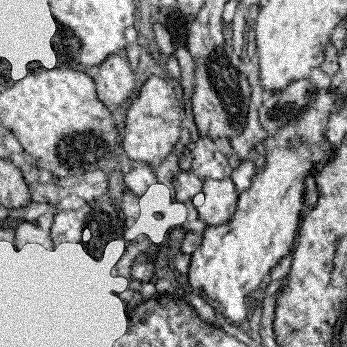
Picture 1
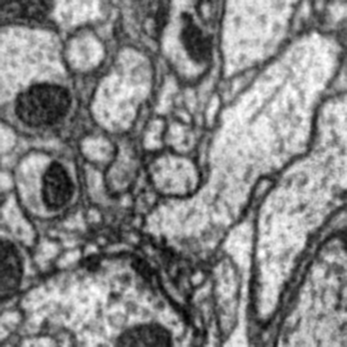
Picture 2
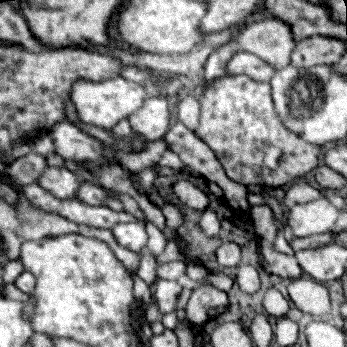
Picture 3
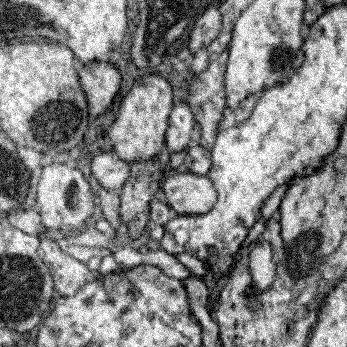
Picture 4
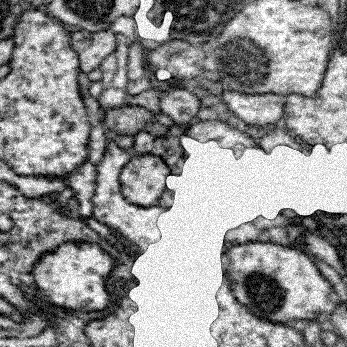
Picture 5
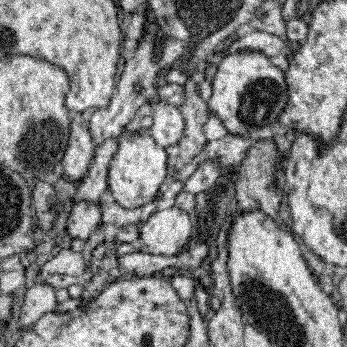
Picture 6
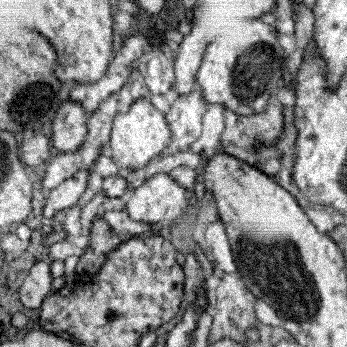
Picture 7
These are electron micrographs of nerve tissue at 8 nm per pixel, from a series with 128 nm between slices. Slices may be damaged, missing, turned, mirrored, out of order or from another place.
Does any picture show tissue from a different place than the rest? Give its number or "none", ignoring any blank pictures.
3

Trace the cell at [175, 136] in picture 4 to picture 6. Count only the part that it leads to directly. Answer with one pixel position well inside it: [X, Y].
[168, 126]

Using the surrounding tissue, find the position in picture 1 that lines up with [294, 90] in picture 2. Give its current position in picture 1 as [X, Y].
[326, 115]

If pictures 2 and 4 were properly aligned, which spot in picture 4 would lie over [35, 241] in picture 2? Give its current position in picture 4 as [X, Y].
[57, 258]

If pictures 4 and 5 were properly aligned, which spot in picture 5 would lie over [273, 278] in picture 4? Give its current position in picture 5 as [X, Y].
[54, 254]

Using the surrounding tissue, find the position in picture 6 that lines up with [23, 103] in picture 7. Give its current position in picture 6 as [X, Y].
[29, 142]

